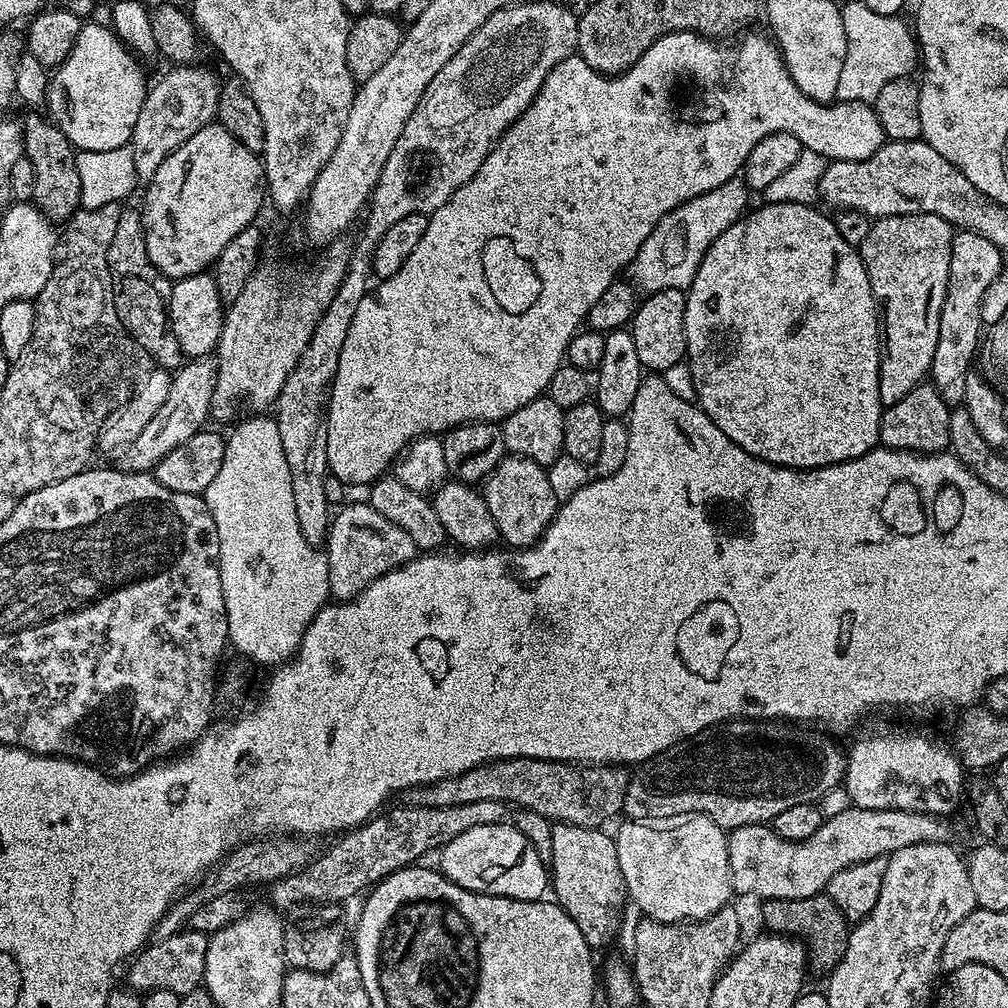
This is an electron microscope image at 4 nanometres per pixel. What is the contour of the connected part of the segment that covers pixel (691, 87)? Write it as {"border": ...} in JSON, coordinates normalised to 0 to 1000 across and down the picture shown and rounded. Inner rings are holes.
{"border":[[[666,32],[650,40],[639,51],[637,58],[629,62],[629,65],[613,75],[598,74],[586,67],[573,54],[554,62],[554,65],[542,73],[542,81],[538,81],[538,89],[534,89],[530,101],[526,101],[523,109],[500,130],[478,165],[474,165],[474,173],[470,173],[462,185],[455,187],[436,208],[425,214],[423,232],[419,232],[407,256],[399,260],[399,268],[378,277],[359,296],[351,311],[351,319],[347,319],[343,339],[339,339],[339,351],[335,355],[335,367],[329,380],[329,394],[325,397],[323,454],[325,467],[332,475],[334,472],[341,480],[368,482],[392,461],[401,445],[417,433],[440,431],[456,421],[469,421],[471,417],[499,419],[503,413],[510,411],[510,407],[522,403],[522,399],[541,392],[546,375],[550,375],[556,362],[561,360],[564,339],[582,318],[585,304],[589,304],[589,300],[601,292],[603,285],[618,271],[615,269],[618,266],[620,269],[626,263],[637,240],[645,236],[645,228],[649,228],[649,224],[653,224],[653,220],[657,220],[665,208],[677,204],[677,200],[708,188],[716,185],[716,181],[731,178],[740,157],[744,157],[744,149],[748,149],[756,137],[769,131],[788,133],[795,148],[812,153],[822,161],[858,159],[877,144],[879,136],[868,106],[857,101],[829,101],[822,105],[800,97],[800,93],[792,89],[788,78],[782,75],[781,65],[767,37],[745,32],[738,34],[743,36],[735,35],[729,42],[715,42],[690,32]]]}

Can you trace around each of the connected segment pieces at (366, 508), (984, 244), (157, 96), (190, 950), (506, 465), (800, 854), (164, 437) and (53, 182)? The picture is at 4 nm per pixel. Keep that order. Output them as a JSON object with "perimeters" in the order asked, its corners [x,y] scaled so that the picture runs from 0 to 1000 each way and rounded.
{"perimeters":[[[[345,500],[337,509],[328,513],[325,521],[323,537],[325,554],[325,572],[327,588],[334,596],[351,595],[367,577],[374,575],[379,569],[406,560],[415,551],[411,534],[399,526],[399,522],[391,522],[387,514],[375,510],[368,500]]],[[[952,228],[944,235],[944,251],[942,252],[942,276],[938,284],[938,296],[935,300],[935,315],[931,315],[931,343],[927,343],[927,359],[923,370],[923,380],[935,393],[935,399],[941,403],[952,403],[958,391],[958,371],[965,368],[966,358],[974,336],[974,314],[972,309],[976,303],[976,290],[994,272],[992,266],[994,251],[982,236],[974,236],[974,232]]],[[[168,66],[168,71],[156,83],[152,82],[144,93],[129,140],[136,180],[151,179],[153,173],[157,173],[157,165],[165,161],[169,152],[214,119],[219,76],[214,76],[206,67],[194,66]]],[[[178,923],[169,930],[152,932],[126,957],[126,979],[139,986],[153,982],[173,982],[180,989],[188,986],[201,977],[205,941],[206,929],[201,925]]],[[[507,450],[501,451],[495,462],[479,477],[478,491],[482,502],[486,502],[486,511],[490,514],[490,522],[496,527],[495,535],[501,536],[503,543],[508,546],[526,544],[540,533],[540,527],[546,522],[552,512],[554,497],[546,484],[544,464],[530,458],[526,454],[518,454]]],[[[845,801],[835,804],[835,808],[818,813],[811,825],[804,827],[796,835],[778,833],[762,817],[745,817],[732,819],[722,825],[722,850],[724,851],[724,871],[726,883],[731,890],[751,889],[754,895],[760,893],[795,893],[805,889],[813,889],[821,880],[821,876],[833,863],[839,863],[851,855],[859,855],[863,851],[878,851],[895,843],[895,839],[903,839],[911,835],[938,836],[940,830],[939,813],[924,810],[918,806],[900,806],[899,804],[859,804]]],[[[192,355],[181,361],[171,373],[169,390],[165,393],[165,398],[161,401],[160,406],[149,415],[145,427],[141,427],[141,431],[137,431],[137,435],[133,435],[133,438],[129,438],[127,443],[122,445],[121,451],[118,453],[118,455],[120,454],[118,463],[129,468],[151,468],[157,458],[169,450],[169,447],[187,438],[194,429],[199,428],[203,422],[201,420],[204,415],[207,416],[209,410],[213,382],[214,364],[209,356]]],[[[40,113],[23,116],[24,154],[30,159],[34,173],[32,198],[40,210],[53,223],[63,223],[81,205],[81,181],[77,178],[76,148],[72,147],[65,133],[51,118],[43,119]]]]}

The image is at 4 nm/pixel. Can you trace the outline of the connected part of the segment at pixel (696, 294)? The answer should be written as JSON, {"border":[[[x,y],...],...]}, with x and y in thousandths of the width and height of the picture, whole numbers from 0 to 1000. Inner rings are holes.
{"border":[[[761,200],[755,201],[755,203],[755,206],[747,205],[741,212],[735,213],[734,217],[728,219],[720,229],[712,232],[712,236],[708,236],[704,248],[700,248],[700,252],[688,272],[688,280],[681,288],[681,315],[679,316],[681,343],[683,344],[681,359],[688,371],[689,400],[705,415],[708,423],[712,423],[712,427],[716,427],[716,431],[720,431],[720,435],[724,435],[724,438],[736,442],[736,446],[740,446],[745,452],[751,452],[752,455],[769,460],[772,464],[797,464],[801,466],[804,464],[818,464],[824,460],[834,460],[840,456],[850,456],[855,450],[864,448],[866,444],[873,440],[873,411],[875,408],[873,392],[871,391],[875,326],[869,297],[863,288],[863,276],[859,272],[859,264],[855,260],[850,243],[839,240],[839,236],[835,236],[835,232],[831,232],[828,217],[824,213],[822,215],[816,214],[810,207],[810,204],[806,202],[764,202]]]}

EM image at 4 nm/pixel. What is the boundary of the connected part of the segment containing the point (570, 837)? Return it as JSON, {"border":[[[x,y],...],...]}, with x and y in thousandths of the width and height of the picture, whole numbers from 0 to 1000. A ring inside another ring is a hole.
{"border":[[[549,816],[550,851],[546,858],[546,885],[551,896],[573,915],[577,931],[588,942],[595,942],[612,932],[621,882],[613,859],[610,832],[595,821]],[[552,888],[552,889],[551,889]]]}

